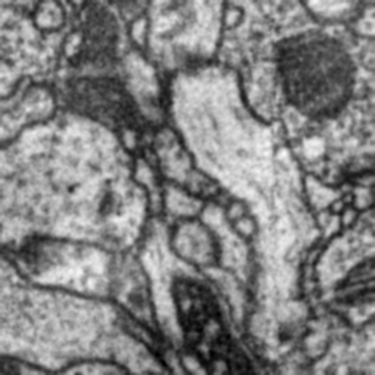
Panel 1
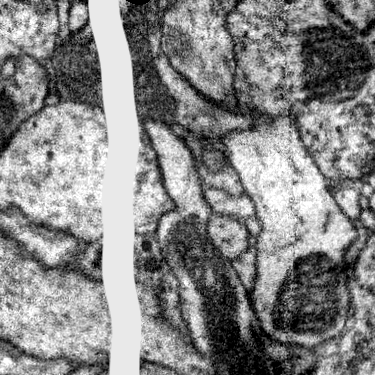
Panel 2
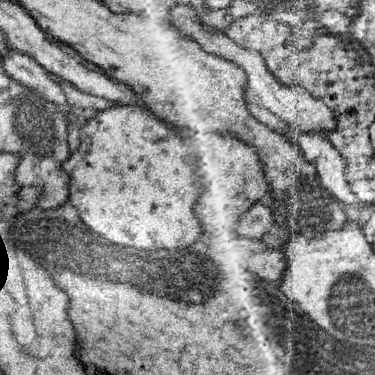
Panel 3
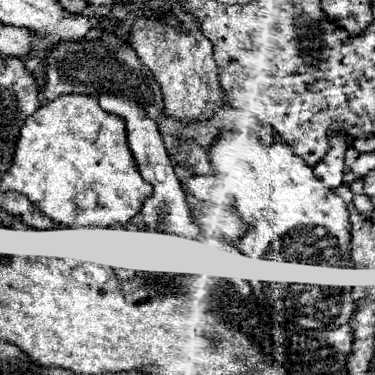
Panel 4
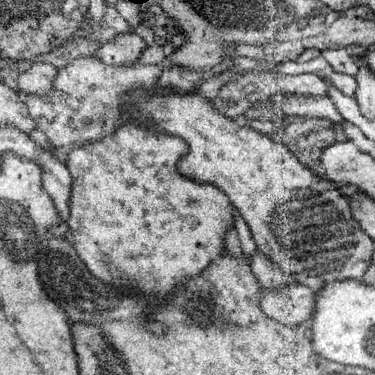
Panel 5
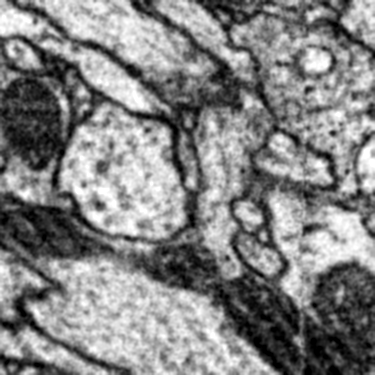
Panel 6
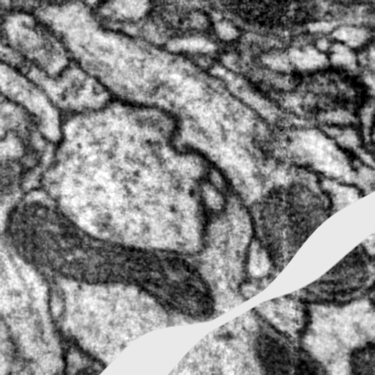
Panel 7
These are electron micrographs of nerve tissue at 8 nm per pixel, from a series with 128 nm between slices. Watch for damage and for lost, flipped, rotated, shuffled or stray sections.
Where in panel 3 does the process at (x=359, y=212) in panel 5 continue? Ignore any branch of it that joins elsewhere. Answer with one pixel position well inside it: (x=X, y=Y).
(x=330, y=167)

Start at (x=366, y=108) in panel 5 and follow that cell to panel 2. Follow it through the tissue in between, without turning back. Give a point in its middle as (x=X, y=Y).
(x=348, y=203)

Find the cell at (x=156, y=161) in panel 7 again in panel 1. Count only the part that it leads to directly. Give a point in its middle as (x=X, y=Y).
(x=68, y=179)

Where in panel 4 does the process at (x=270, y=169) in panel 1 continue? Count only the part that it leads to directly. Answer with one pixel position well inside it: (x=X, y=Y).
(x=297, y=228)

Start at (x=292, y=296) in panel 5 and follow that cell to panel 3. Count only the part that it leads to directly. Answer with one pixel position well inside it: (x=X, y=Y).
(x=269, y=263)

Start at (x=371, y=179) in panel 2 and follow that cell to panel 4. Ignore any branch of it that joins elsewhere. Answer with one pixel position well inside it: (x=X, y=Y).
(x=366, y=162)

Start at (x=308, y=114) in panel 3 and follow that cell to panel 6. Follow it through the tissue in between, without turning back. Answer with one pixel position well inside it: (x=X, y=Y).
(x=192, y=17)

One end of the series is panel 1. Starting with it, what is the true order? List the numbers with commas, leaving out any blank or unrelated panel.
1, 2, 4, 6, 3, 7, 5

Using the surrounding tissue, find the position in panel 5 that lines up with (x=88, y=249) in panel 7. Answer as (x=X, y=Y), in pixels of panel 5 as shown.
(x=104, y=284)

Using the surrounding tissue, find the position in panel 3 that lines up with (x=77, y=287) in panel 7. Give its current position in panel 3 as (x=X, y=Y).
(x=101, y=296)

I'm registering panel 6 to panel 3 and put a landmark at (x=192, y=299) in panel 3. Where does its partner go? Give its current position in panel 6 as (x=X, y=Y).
(x=196, y=292)

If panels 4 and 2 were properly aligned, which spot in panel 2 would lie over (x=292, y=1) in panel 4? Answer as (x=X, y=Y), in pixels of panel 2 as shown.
(x=324, y=36)

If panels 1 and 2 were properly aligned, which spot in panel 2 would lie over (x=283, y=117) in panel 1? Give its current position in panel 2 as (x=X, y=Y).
(x=298, y=103)

